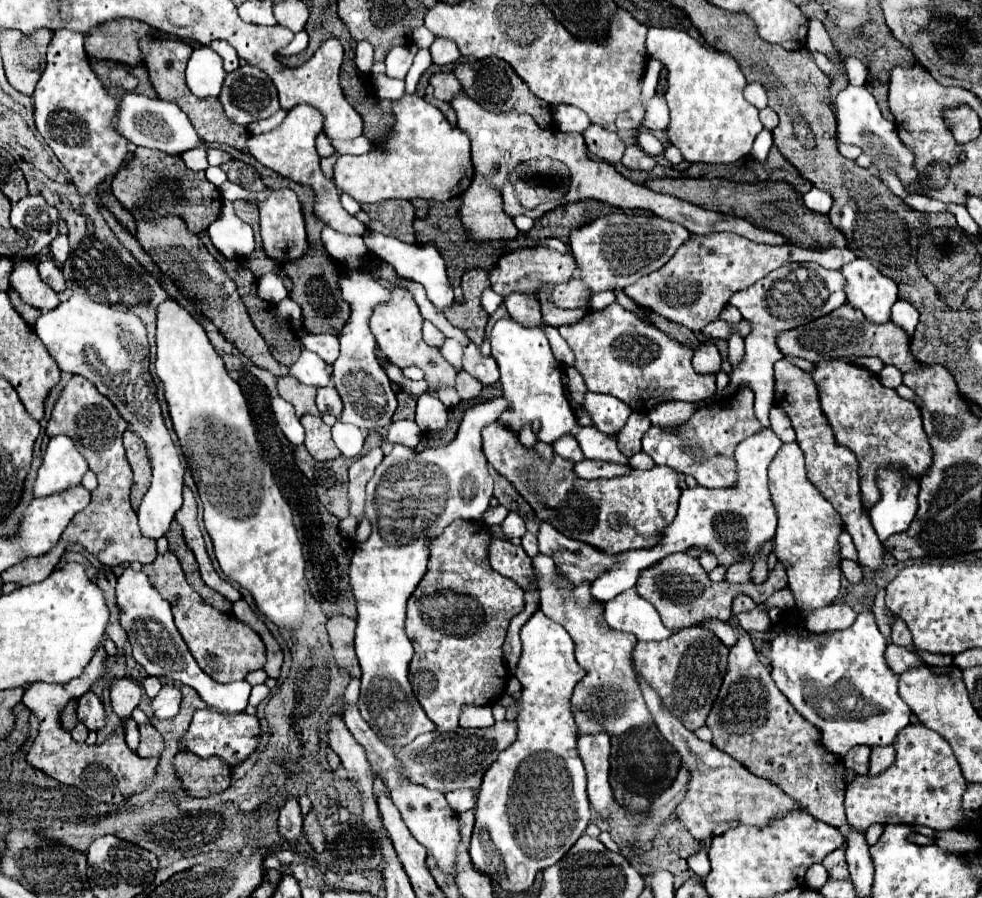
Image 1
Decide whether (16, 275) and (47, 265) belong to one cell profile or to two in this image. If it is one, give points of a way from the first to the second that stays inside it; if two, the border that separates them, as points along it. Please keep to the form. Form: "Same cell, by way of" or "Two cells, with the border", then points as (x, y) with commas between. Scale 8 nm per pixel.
Two cells, with the border (38, 263), (38, 271), (41, 280), (47, 286), (49, 286), (51, 290), (54, 290), (57, 293)

